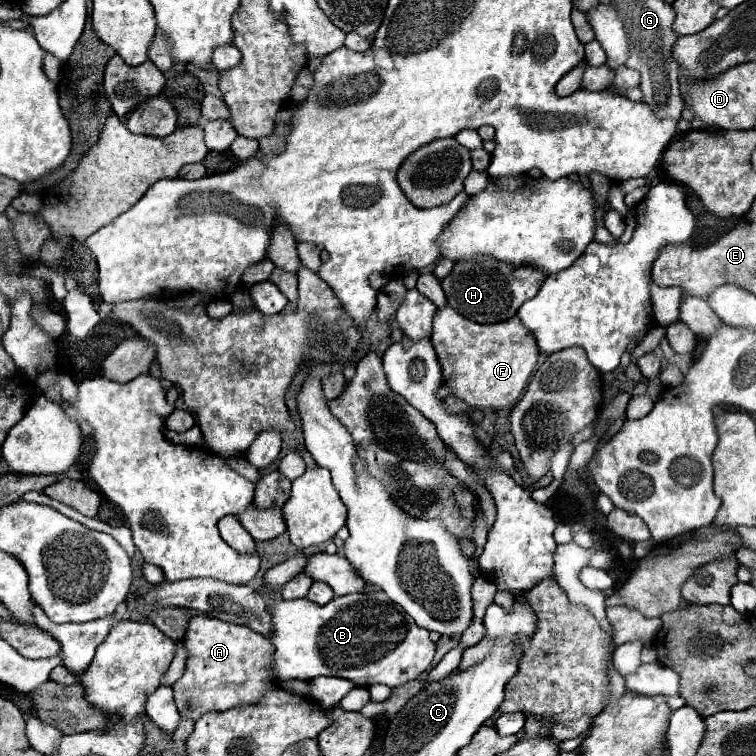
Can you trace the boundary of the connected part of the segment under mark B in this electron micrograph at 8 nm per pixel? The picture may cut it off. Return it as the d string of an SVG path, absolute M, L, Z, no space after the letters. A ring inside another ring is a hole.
M383 590L345 594L325 606L317 606L307 598L277 600L269 614L273 624L269 640L275 646L273 674L277 682L309 682L317 676L337 676L363 688L373 684L395 688L419 678L435 656L429 630L417 626Z

